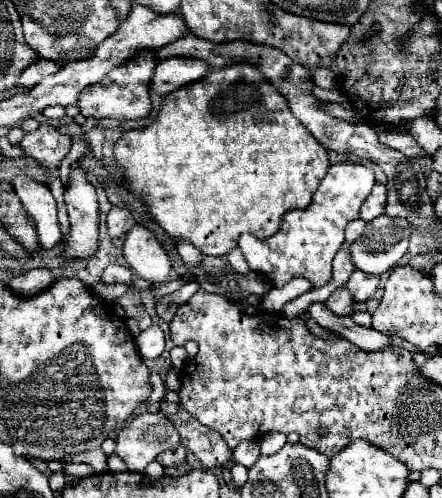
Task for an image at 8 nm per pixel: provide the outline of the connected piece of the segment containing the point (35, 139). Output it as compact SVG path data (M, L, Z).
M41 123L37 131L27 133L21 141L23 151L33 157L35 161L39 161L41 165L45 165L51 171L51 183L49 189L53 191L53 197L57 201L57 211L59 211L59 223L61 223L61 231L63 235L69 231L69 217L67 217L67 209L65 209L65 199L63 199L63 185L59 181L59 171L57 167L61 165L61 161L65 159L65 155L71 149L71 139L67 135L63 135L57 127L49 125L49 123Z

